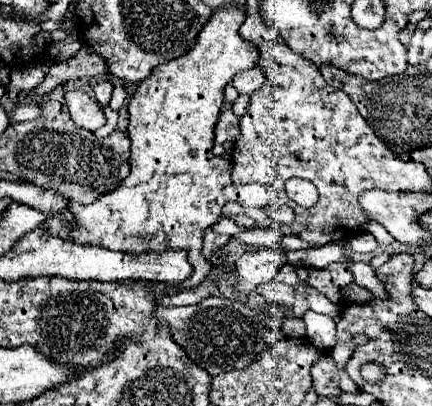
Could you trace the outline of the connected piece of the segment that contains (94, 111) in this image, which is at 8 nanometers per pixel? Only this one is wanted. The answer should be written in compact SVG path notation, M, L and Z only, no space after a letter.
M68 90L68 92L64 92L64 98L66 98L68 112L70 112L72 120L76 122L76 126L94 132L106 122L104 112L98 106L98 102L84 90Z

